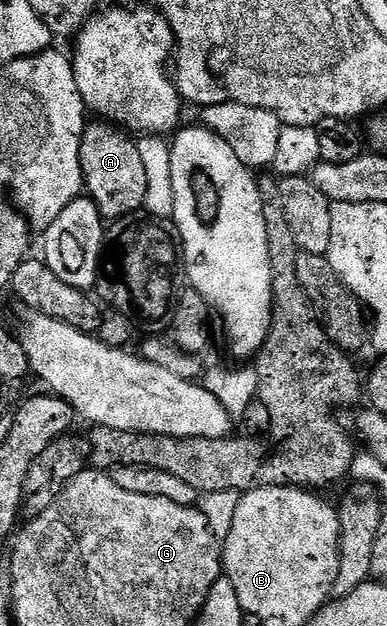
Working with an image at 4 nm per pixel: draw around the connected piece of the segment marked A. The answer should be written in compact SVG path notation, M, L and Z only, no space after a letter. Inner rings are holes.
M91 121L84 129L79 159L82 160L85 191L96 203L102 218L112 222L131 217L143 209L147 175L142 156L138 153L137 141L133 137L119 130L115 123Z

